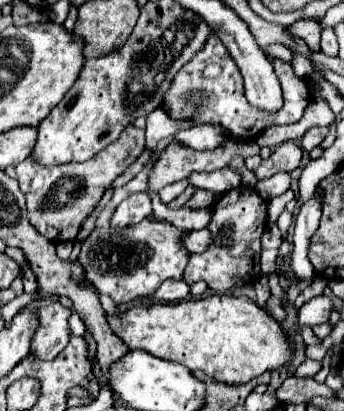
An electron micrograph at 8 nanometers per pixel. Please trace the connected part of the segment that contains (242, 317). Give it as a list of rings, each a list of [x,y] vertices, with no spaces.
[[[206,295],[202,299],[190,299],[180,303],[154,303],[154,305],[132,305],[126,311],[114,315],[106,315],[110,329],[116,337],[120,337],[130,351],[142,349],[158,359],[182,363],[192,371],[204,371],[222,383],[244,383],[250,381],[264,371],[272,371],[282,367],[292,357],[290,341],[284,337],[282,325],[270,317],[264,309],[252,303],[246,297],[236,295]]]

